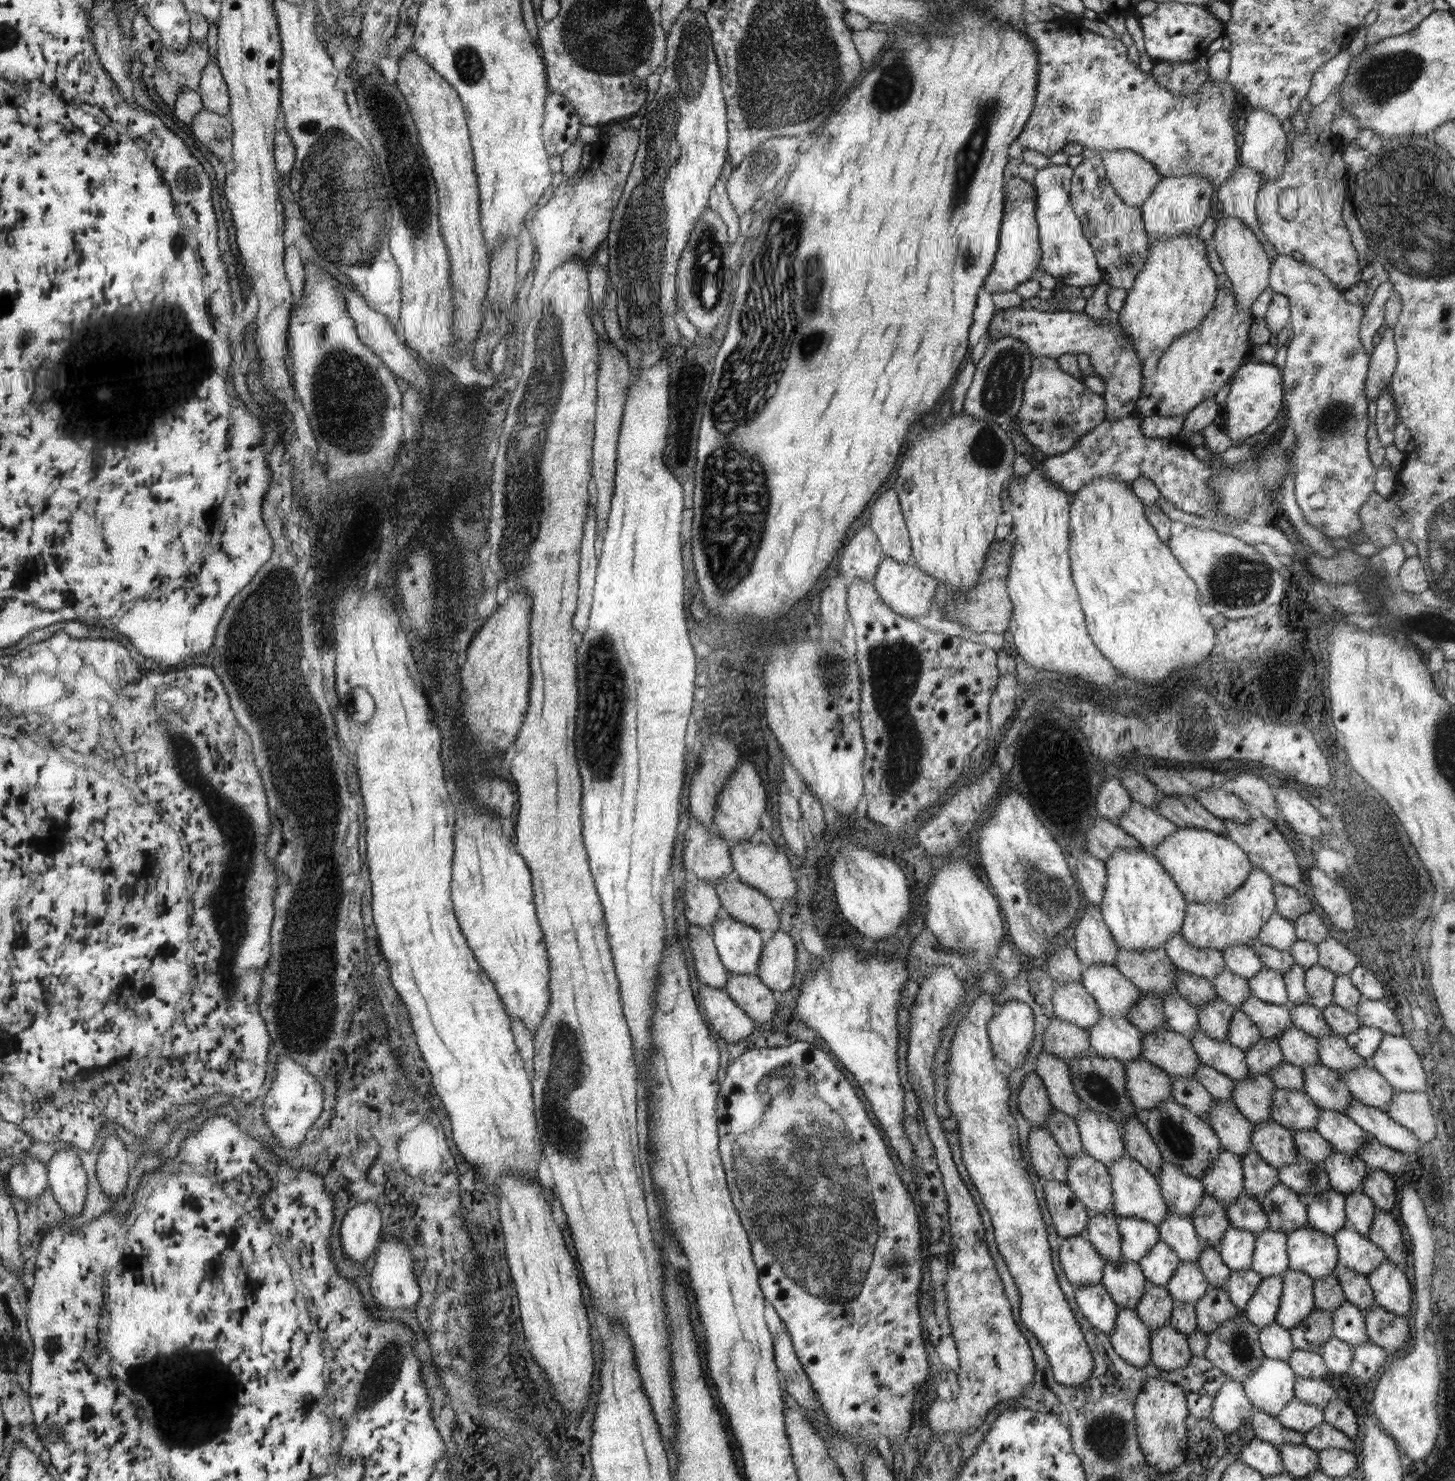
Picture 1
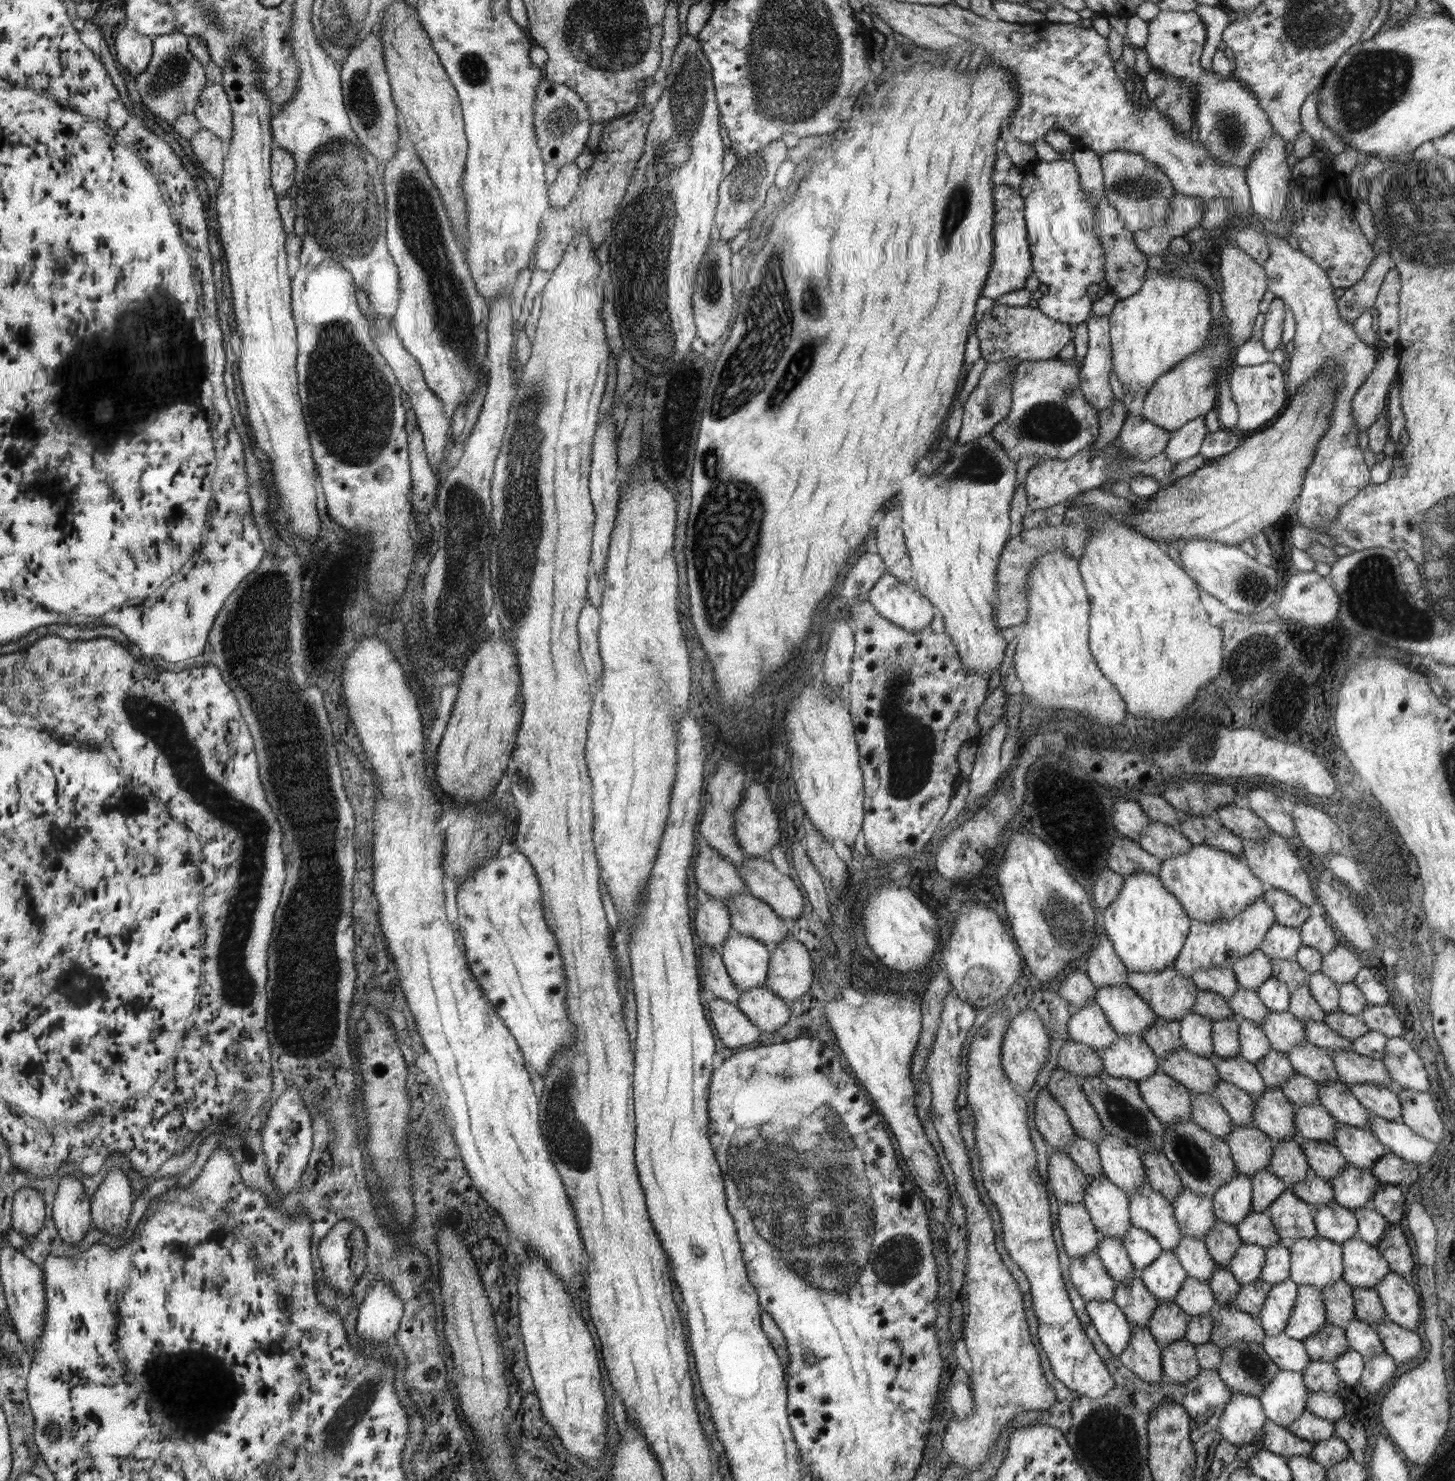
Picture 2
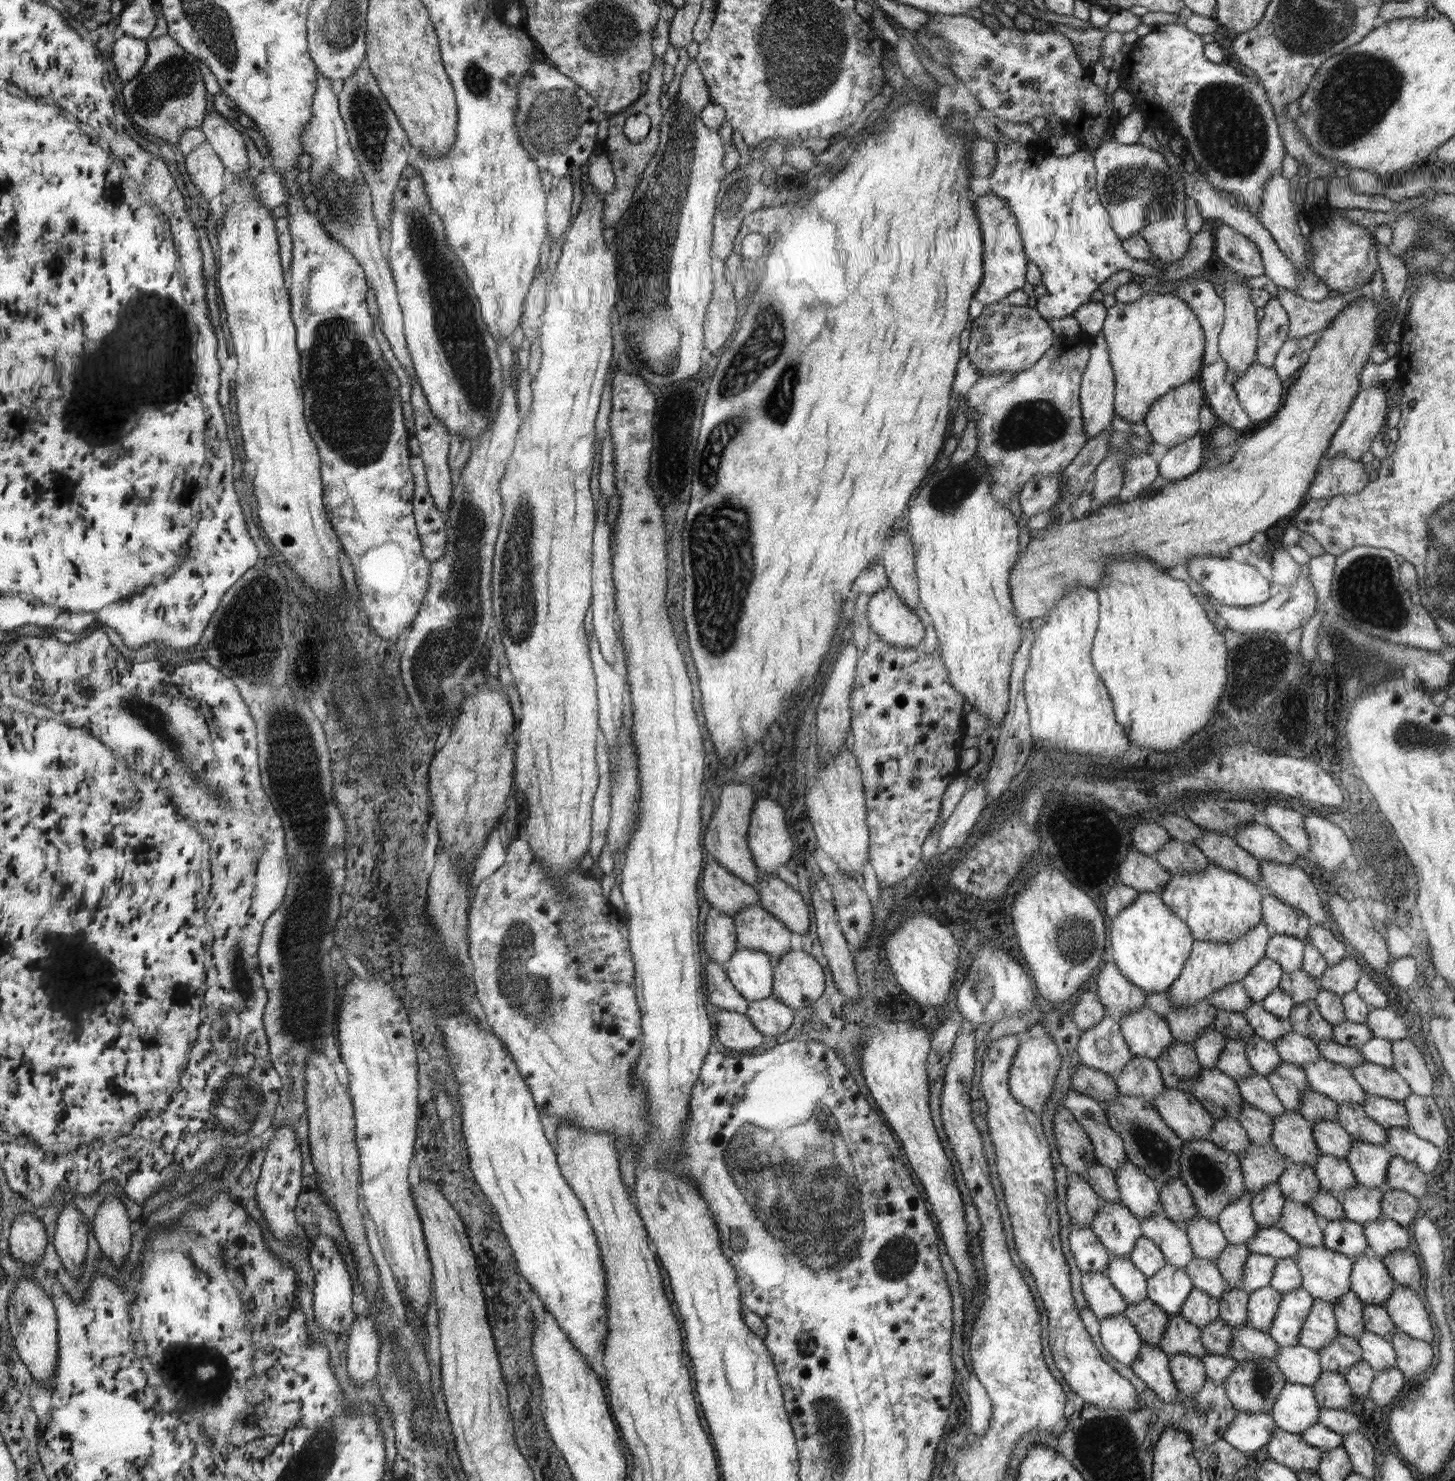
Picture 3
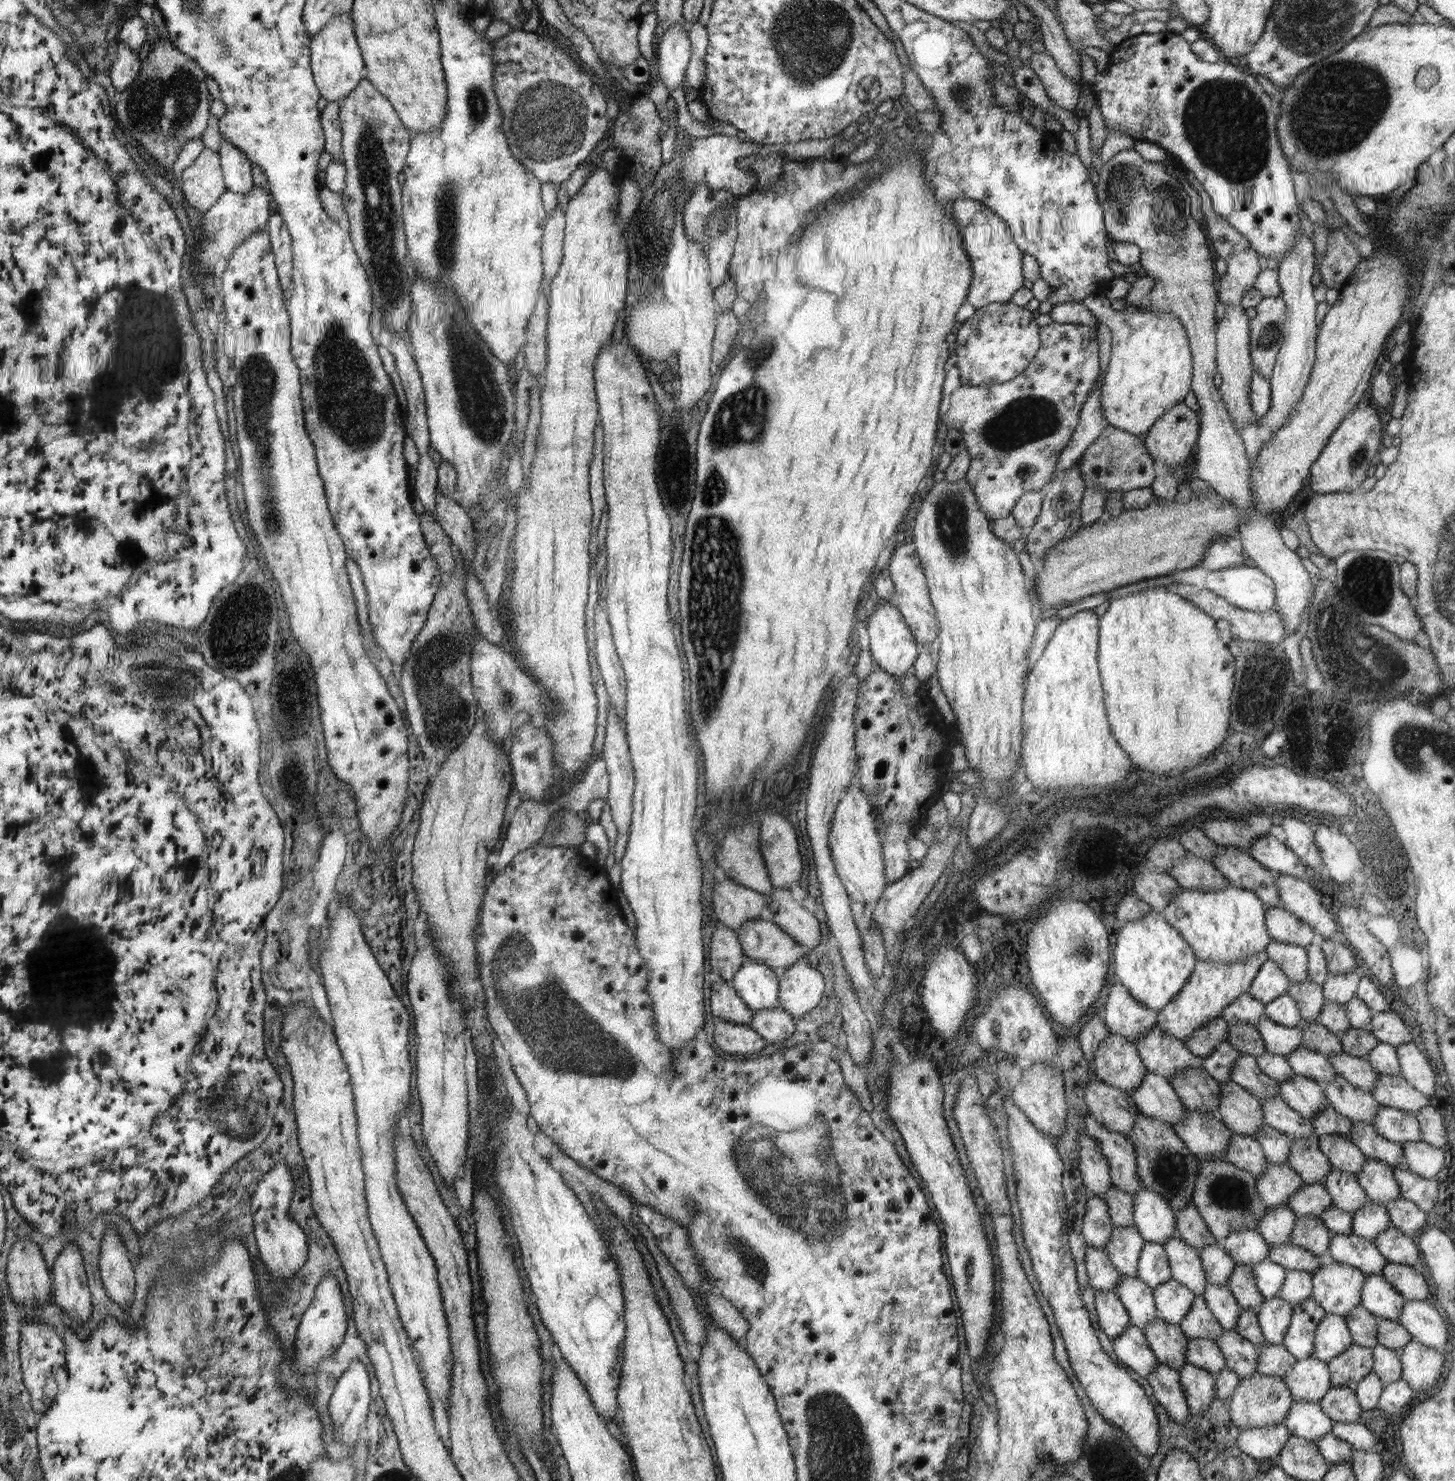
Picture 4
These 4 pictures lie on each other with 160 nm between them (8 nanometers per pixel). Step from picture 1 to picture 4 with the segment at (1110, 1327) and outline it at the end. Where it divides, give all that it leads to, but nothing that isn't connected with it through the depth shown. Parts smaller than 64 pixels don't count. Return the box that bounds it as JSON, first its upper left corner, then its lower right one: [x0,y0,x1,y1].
[1112,1325,1158,1379]

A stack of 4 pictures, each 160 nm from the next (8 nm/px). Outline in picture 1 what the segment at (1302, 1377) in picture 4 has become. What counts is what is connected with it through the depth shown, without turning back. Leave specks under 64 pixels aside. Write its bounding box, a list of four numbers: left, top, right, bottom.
[1259,1322,1295,1361]

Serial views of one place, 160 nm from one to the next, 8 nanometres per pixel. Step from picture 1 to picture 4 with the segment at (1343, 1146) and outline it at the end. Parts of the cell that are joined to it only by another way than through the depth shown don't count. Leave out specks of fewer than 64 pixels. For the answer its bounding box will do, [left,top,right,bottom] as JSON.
[1357,1158,1401,1206]

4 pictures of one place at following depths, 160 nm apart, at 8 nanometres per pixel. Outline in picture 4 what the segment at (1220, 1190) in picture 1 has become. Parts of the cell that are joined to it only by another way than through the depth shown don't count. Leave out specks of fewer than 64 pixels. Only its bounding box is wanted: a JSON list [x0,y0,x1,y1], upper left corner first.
[1217,1228,1269,1267]

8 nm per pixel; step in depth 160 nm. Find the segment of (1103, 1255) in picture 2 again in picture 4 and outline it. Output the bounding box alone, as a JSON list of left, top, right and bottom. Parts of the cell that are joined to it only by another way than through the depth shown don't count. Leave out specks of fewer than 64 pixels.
[1114,1275,1157,1328]

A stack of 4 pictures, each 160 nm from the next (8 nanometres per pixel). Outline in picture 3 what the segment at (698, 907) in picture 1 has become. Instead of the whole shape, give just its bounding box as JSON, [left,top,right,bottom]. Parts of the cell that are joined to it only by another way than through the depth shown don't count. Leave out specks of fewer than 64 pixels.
[704,916,736,965]

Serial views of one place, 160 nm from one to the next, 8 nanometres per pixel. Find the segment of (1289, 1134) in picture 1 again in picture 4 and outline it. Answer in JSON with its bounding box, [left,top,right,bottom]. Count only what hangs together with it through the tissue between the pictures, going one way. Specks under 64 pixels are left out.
[1287,1183,1333,1216]

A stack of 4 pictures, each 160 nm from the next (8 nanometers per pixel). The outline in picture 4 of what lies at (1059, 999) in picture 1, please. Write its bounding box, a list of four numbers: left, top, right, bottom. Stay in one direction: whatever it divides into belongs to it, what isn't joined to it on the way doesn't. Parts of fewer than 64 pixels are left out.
[1090,1034,1148,1094]

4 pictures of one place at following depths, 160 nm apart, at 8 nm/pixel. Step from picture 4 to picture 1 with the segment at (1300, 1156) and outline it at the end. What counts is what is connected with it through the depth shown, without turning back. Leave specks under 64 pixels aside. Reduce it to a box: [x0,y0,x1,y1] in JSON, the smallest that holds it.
[1232,1072,1274,1125]

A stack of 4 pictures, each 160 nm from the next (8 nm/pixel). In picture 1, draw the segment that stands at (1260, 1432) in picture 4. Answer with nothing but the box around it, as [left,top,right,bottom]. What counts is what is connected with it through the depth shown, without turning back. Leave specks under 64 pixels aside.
[1210,1380,1255,1435]

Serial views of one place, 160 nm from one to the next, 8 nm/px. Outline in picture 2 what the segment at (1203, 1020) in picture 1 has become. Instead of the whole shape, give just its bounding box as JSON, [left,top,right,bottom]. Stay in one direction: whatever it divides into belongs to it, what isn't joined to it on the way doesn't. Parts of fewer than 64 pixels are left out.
[1212,1013,1242,1058]

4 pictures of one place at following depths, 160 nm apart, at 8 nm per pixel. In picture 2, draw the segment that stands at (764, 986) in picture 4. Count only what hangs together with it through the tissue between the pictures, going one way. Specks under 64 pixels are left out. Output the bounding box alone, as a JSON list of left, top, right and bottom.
[719,932,771,991]

